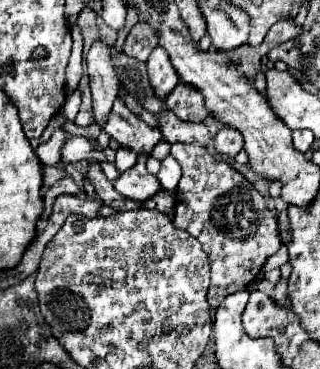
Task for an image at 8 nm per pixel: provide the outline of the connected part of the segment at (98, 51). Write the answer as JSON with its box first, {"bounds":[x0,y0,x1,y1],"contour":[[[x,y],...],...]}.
{"bounds":[86,41,120,127],"contour":[[[94,41],[86,57],[86,67],[88,67],[88,77],[90,77],[96,123],[102,127],[108,119],[114,99],[118,97],[118,87],[120,87],[118,75],[112,67],[110,47],[102,41]]]}

